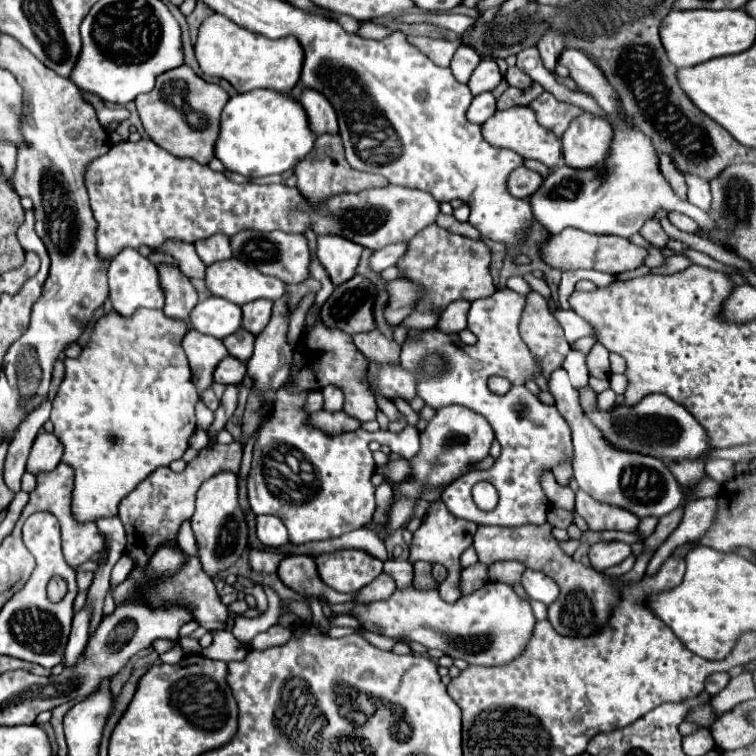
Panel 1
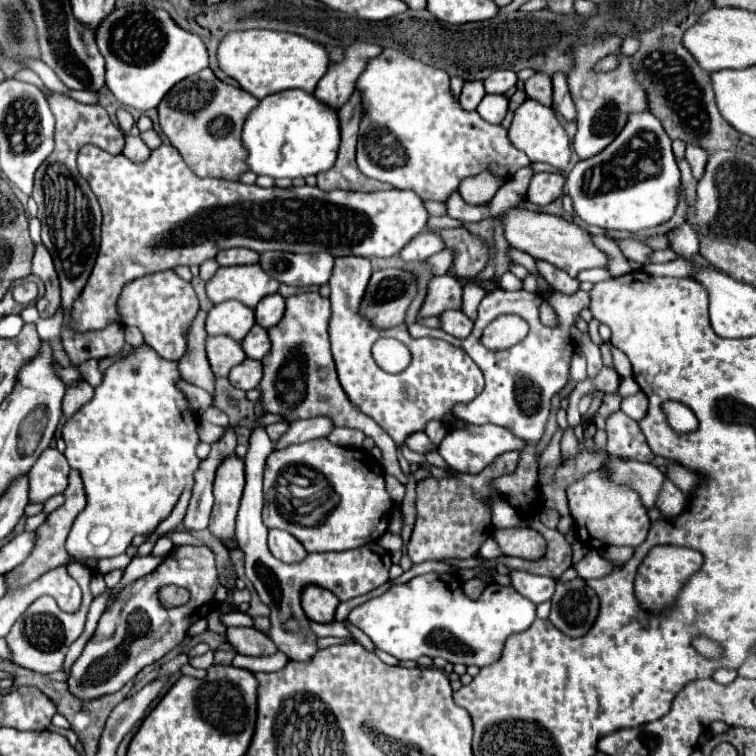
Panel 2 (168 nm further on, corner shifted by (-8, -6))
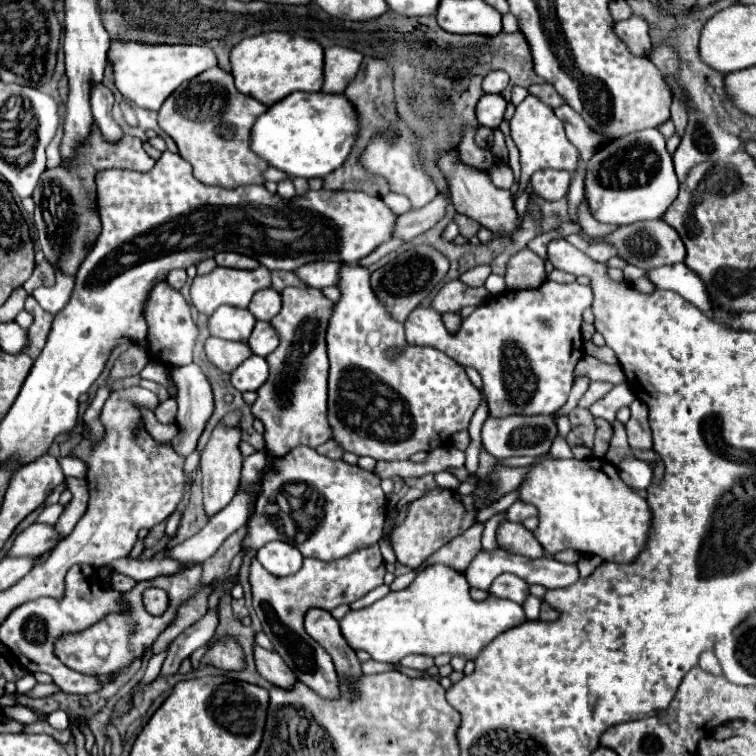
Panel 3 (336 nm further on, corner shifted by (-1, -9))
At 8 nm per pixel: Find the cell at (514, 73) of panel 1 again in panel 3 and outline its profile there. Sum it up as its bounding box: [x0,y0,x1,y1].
[528,84,564,108]

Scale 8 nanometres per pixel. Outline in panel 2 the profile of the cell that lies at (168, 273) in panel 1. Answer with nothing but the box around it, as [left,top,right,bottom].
[179,311,215,395]

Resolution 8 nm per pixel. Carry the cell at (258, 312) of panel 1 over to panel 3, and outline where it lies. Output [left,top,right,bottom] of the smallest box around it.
[248,288,282,322]

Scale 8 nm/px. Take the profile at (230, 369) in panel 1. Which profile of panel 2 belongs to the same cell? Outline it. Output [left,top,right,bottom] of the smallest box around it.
[229,357,263,391]

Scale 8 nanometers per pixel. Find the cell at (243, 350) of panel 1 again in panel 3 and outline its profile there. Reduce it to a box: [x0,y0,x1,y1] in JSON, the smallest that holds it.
[248,322,278,358]

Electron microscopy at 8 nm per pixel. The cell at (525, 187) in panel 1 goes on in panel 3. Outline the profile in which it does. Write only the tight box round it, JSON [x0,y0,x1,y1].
[530,170,570,200]

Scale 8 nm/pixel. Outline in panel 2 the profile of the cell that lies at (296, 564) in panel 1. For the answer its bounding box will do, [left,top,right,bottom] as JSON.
[303,585,339,623]

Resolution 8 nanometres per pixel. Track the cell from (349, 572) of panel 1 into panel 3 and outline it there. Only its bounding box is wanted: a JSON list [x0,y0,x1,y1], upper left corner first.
[250,544,384,698]

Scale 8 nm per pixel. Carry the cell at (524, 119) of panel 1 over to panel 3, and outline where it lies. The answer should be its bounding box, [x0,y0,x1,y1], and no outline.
[510,96,578,186]

